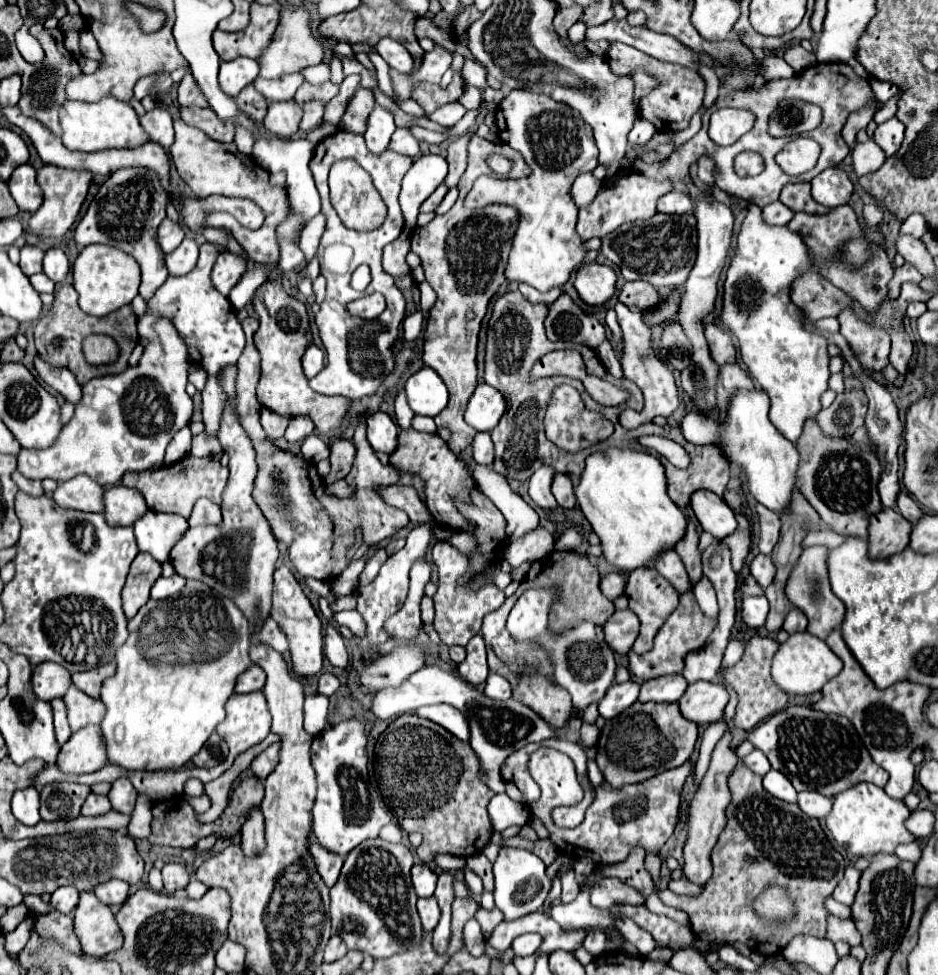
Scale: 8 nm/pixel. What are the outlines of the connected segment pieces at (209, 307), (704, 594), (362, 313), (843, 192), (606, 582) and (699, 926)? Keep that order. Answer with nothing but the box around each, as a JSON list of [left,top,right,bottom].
[[147,243,245,435],[693,577,717,617],[347,293,385,321],[813,167,853,207],[601,571,625,599],[659,763,847,957]]

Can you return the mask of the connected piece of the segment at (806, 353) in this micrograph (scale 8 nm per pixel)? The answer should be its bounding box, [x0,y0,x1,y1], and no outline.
[721,205,831,443]

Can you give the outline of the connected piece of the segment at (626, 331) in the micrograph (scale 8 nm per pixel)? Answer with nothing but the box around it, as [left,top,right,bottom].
[615,303,679,421]

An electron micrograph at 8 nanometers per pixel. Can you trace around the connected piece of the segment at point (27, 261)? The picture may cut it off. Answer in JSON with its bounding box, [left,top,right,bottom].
[19,245,43,277]

